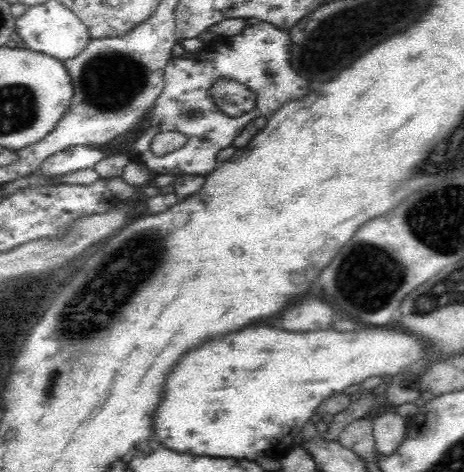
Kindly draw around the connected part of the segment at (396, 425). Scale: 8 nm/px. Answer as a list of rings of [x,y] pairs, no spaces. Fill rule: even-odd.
[[[386,411],[373,420],[375,450],[382,455],[392,454],[406,435],[406,420]]]

